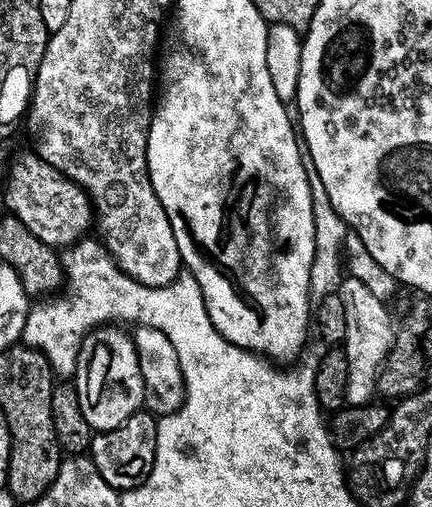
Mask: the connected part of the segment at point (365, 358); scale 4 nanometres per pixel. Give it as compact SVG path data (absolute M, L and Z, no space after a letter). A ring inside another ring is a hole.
M342 278L339 294L343 310L347 312L347 333L343 348L347 357L347 385L345 401L348 406L358 407L374 402L377 395L377 375L393 348L395 319L389 316L387 303L375 297L362 281Z

